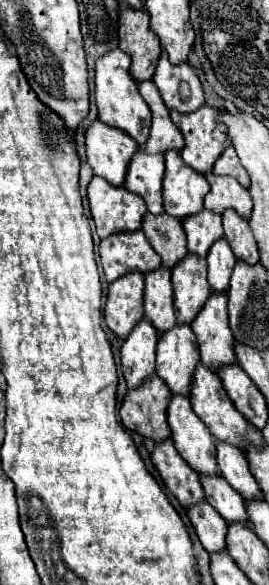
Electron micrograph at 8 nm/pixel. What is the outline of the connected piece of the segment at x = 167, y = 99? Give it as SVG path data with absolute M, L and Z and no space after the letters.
M162 51L152 81L168 109L176 109L178 113L192 113L206 103L200 79L192 67L188 63L170 65L166 51Z

